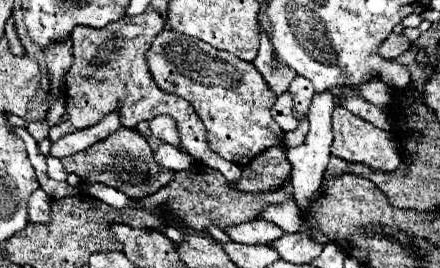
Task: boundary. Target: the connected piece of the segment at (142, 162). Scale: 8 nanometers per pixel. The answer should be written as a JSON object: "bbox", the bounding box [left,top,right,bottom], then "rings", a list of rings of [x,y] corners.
{"bbox":[61,126,173,200],"rings":[[[121,126],[117,132],[113,132],[99,144],[93,144],[91,148],[87,148],[83,152],[71,154],[71,156],[63,158],[61,162],[63,162],[65,170],[69,174],[79,176],[79,180],[83,184],[99,182],[99,184],[111,186],[115,190],[121,190],[123,194],[127,194],[135,200],[155,194],[159,188],[163,188],[173,178],[173,172],[161,168],[153,160],[153,150],[149,148],[147,140],[137,130],[125,128],[125,126]]]}

